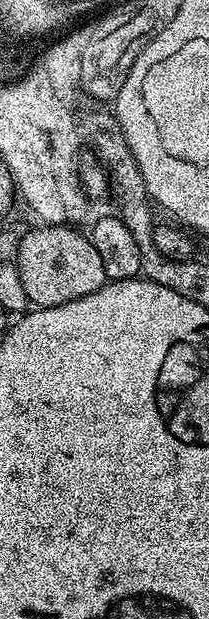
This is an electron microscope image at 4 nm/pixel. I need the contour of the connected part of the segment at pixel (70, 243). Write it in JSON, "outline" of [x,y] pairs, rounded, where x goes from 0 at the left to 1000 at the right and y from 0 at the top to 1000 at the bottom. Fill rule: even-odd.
{"outline":[[[182,363],[167,373],[81,388],[81,415],[115,473],[182,499],[421,480],[421,473],[459,473],[474,462],[464,456],[431,457],[431,451],[483,452],[498,446],[498,428],[478,423],[478,409],[459,409],[459,396],[440,396],[397,375],[388,380],[373,370],[335,363]]]}

